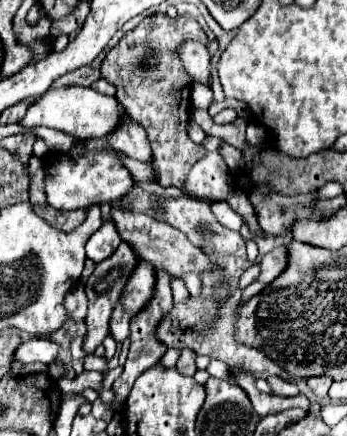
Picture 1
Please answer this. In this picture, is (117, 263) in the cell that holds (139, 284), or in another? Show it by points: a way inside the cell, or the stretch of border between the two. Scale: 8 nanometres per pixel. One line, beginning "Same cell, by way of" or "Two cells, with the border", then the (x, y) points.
Two cells, with the border (110, 334), (110, 321), (112, 320), (113, 310), (120, 303), (125, 286), (128, 285), (133, 272), (139, 267), (143, 258)

